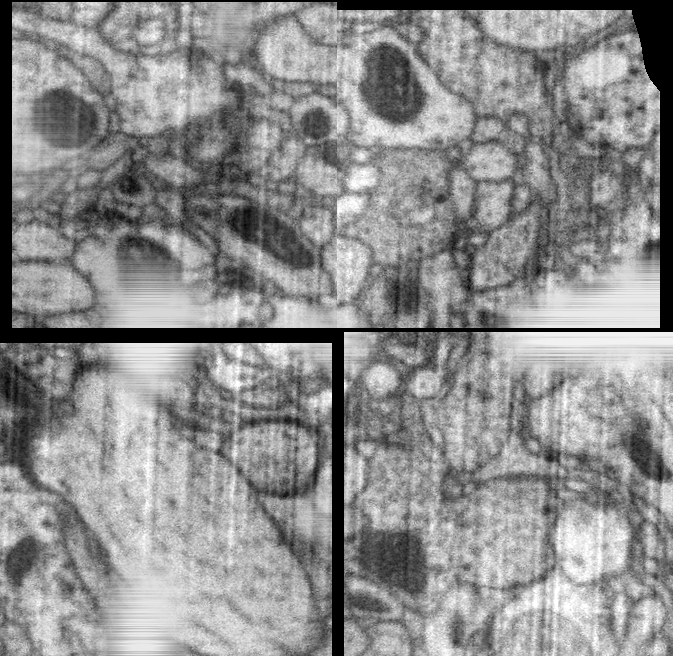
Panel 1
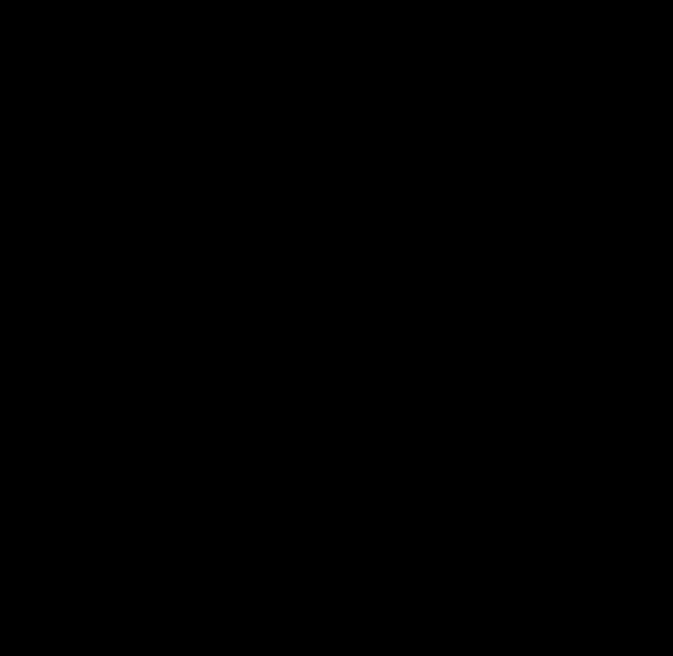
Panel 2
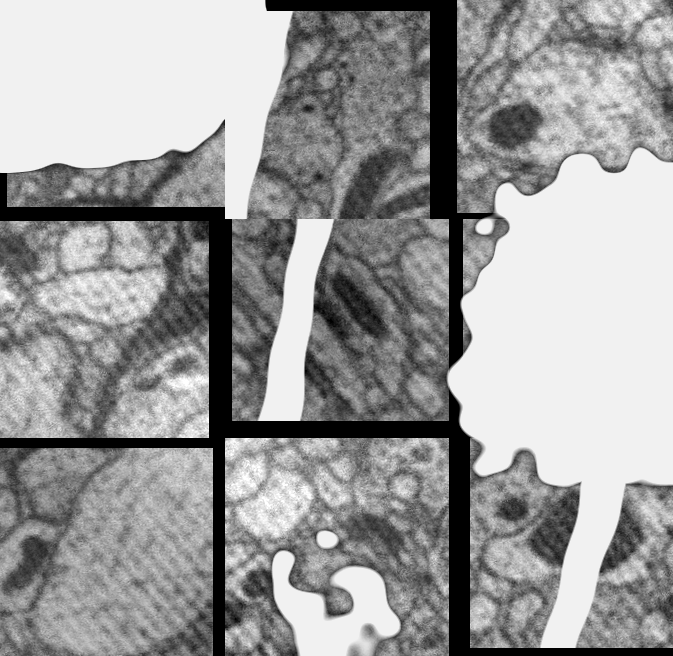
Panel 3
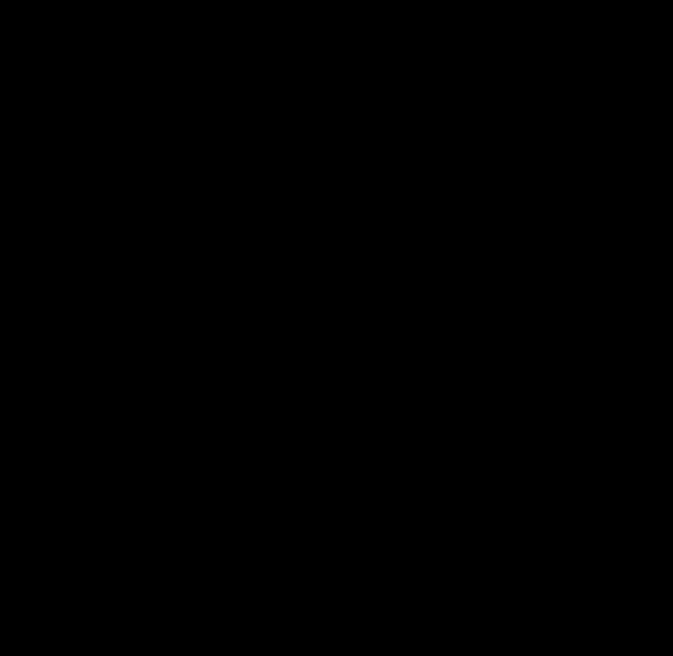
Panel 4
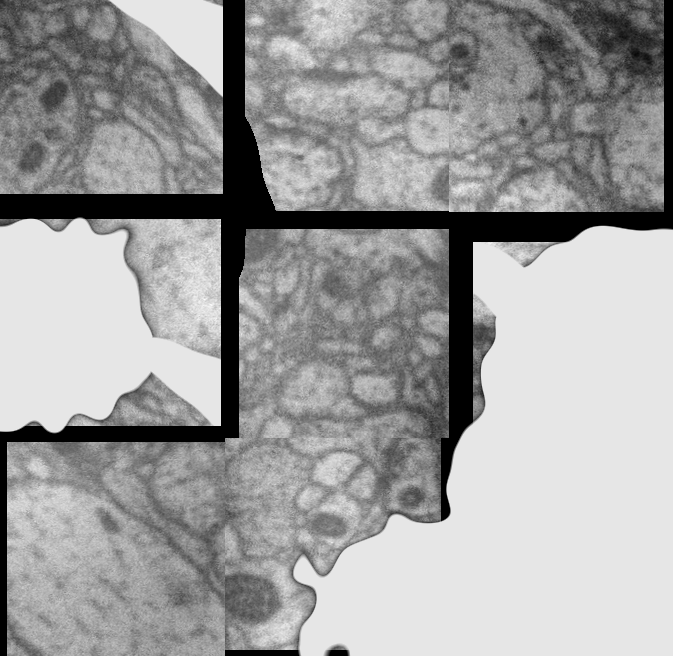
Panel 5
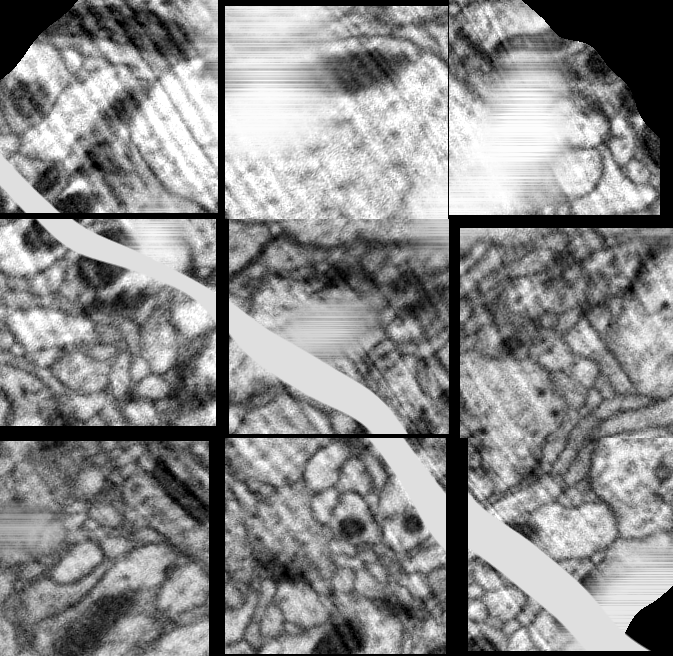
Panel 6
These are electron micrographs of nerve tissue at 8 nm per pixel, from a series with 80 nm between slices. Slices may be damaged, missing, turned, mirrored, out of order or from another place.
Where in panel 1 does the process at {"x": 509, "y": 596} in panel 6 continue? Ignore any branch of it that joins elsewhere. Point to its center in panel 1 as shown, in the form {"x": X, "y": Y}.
{"x": 326, "y": 24}

